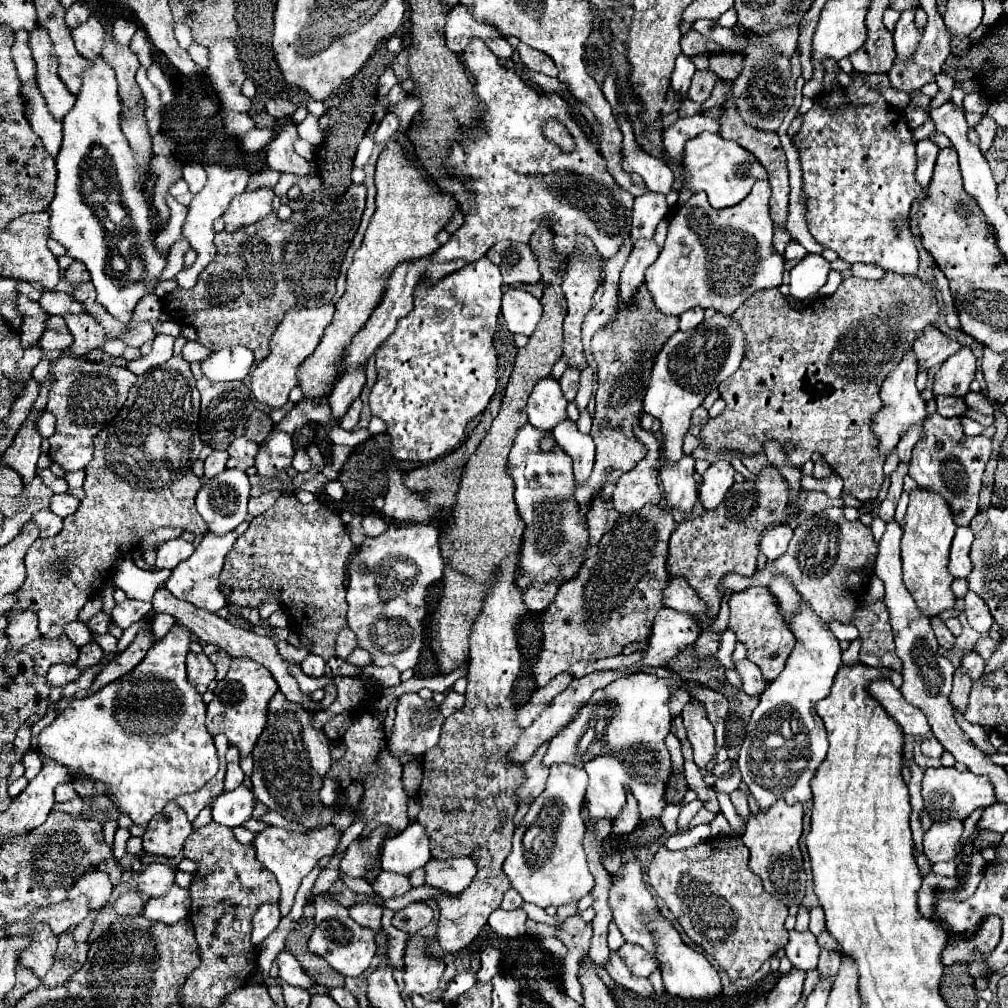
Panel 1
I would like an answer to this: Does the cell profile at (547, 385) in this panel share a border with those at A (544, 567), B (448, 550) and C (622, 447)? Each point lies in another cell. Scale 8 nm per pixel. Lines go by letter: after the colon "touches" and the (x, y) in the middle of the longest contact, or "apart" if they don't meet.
A: touches (539, 428)
B: touches (529, 397)
C: apart

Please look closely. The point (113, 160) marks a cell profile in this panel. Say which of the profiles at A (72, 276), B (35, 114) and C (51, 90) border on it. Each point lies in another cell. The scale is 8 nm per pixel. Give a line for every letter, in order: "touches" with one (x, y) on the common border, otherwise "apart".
A: touches (85, 266)
B: touches (62, 139)
C: touches (69, 109)

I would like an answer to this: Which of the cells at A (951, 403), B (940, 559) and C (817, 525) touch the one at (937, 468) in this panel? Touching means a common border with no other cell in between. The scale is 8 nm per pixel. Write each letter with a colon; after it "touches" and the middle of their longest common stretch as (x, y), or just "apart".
A: touches (946, 416)
B: touches (942, 499)
C: apart

